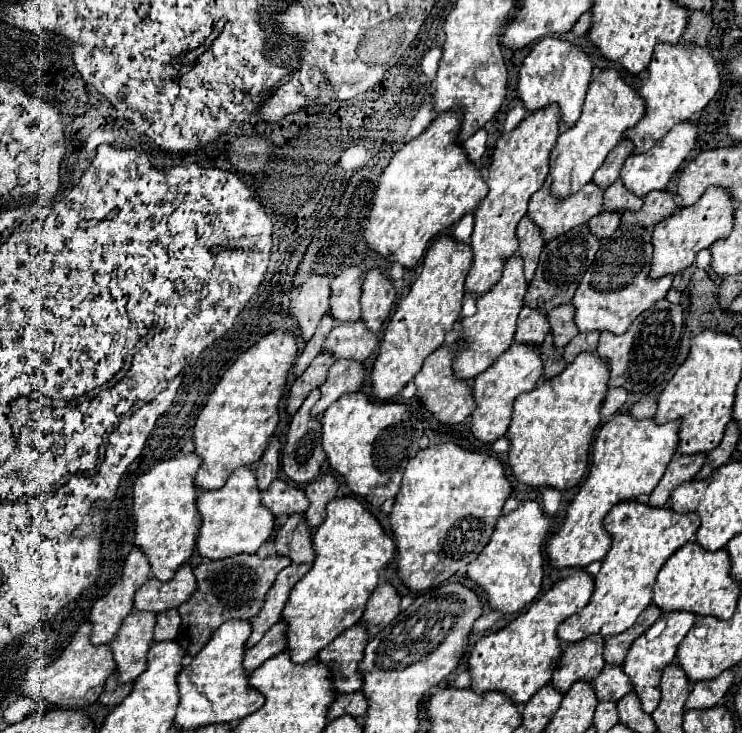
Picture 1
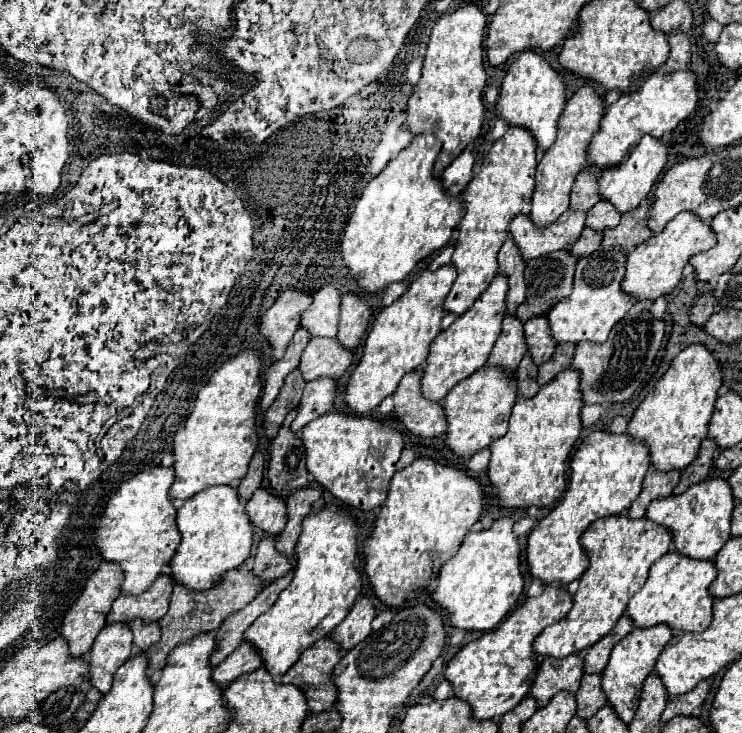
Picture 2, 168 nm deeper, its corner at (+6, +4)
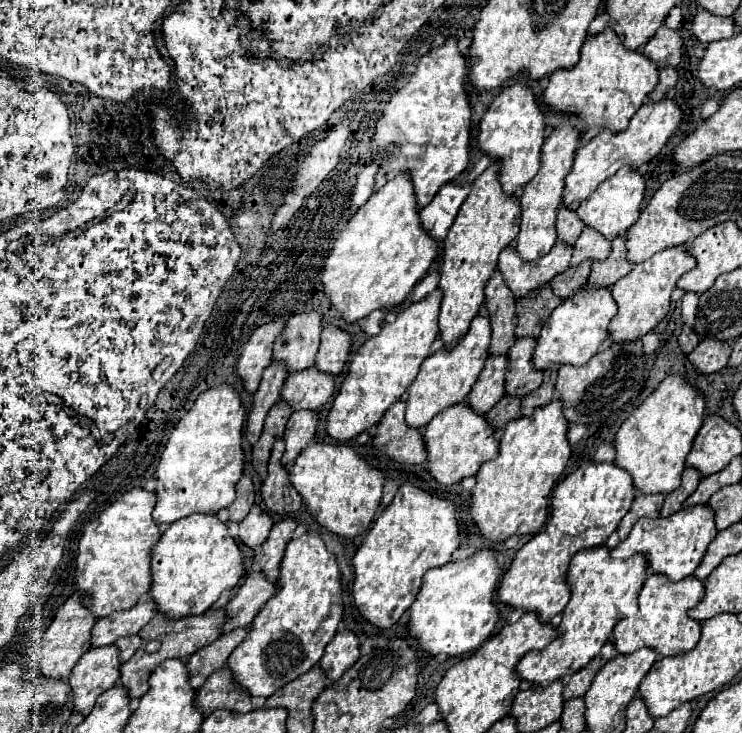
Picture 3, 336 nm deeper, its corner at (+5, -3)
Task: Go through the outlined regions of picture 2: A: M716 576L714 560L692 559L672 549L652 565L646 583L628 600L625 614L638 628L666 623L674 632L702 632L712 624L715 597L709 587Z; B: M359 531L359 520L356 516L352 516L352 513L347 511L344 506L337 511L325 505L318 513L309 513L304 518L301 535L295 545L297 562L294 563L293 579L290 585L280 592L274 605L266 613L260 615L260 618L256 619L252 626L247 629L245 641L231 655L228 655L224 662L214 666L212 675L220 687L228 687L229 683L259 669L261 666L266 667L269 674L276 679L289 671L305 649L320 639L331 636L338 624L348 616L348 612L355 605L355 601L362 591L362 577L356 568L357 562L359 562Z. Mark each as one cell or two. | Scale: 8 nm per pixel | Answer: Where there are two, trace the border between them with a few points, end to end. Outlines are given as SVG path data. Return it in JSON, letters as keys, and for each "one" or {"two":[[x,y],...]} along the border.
{"A":"one","B":{"two":[[245,641],[247,640],[256,649],[261,657],[263,666]]}}

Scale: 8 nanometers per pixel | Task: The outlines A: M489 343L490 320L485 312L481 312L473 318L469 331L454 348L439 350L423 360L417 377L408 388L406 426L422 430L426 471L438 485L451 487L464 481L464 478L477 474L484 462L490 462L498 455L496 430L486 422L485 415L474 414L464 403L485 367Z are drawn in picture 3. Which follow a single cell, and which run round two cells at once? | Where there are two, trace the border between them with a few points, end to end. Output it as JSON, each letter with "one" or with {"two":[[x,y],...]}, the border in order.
{"A":{"two":[[463,403],[450,405],[443,409],[423,430]]}}

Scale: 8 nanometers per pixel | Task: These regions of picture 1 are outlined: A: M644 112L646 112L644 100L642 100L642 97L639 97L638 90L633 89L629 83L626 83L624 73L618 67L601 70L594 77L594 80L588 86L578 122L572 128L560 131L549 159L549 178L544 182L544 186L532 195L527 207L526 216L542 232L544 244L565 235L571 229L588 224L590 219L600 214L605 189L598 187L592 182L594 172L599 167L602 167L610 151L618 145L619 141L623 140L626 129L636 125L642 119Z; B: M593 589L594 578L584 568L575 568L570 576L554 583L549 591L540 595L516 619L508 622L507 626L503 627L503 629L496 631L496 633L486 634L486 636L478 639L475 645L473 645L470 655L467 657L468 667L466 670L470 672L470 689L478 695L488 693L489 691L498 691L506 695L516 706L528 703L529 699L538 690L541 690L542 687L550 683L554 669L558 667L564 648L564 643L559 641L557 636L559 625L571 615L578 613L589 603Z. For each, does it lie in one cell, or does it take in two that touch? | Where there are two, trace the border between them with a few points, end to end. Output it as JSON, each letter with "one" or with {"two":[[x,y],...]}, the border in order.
{"A":{"two":[[548,178],[550,181],[549,191],[558,199],[573,194],[587,182],[591,182]]},"B":"one"}

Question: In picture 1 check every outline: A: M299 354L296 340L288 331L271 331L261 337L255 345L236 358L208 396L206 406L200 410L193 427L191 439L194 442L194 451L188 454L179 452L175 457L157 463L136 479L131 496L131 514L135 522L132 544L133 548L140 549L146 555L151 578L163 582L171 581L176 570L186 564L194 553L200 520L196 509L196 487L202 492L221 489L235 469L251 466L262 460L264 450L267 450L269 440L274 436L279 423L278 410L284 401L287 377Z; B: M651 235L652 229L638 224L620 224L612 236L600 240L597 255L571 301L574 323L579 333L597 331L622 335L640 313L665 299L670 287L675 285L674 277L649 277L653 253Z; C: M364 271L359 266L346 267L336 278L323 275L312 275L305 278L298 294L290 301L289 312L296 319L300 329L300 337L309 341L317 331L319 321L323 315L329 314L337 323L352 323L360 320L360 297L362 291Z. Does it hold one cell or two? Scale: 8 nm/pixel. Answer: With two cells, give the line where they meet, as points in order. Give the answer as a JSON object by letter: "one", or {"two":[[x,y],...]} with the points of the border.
{"A":{"two":[[193,451],[200,460],[194,477],[194,484],[196,486]]},"B":"one","C":{"two":[[332,279],[329,282],[328,313]]}}

